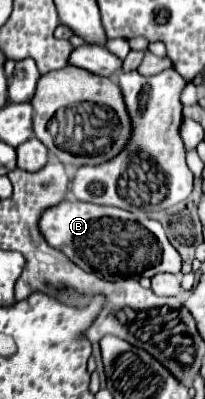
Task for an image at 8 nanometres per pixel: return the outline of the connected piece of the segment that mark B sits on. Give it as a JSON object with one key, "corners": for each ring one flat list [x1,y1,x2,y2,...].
{"corners":[[67,199,43,213,41,233,49,239,49,245,61,249,81,269,99,273,107,279,141,277,145,269,147,277,157,273,181,273,181,255,169,243,163,225,147,215,139,219,135,213,125,209]]}

